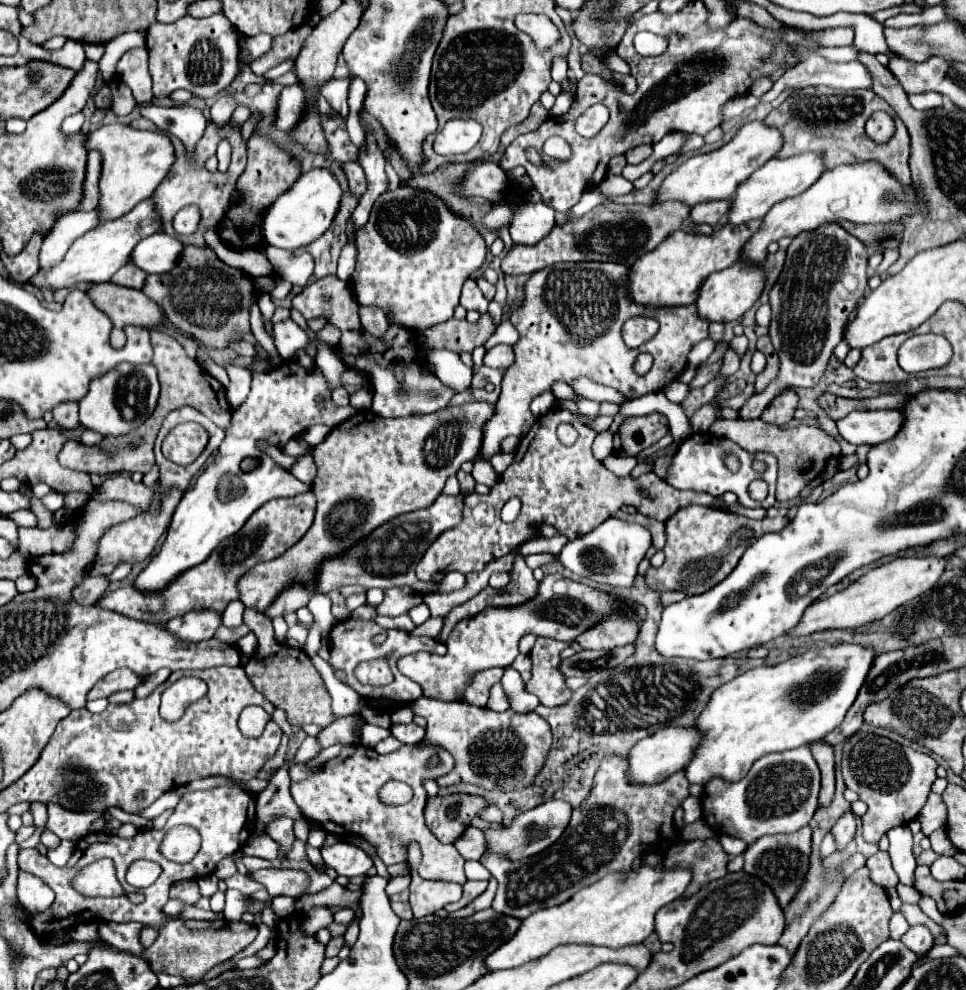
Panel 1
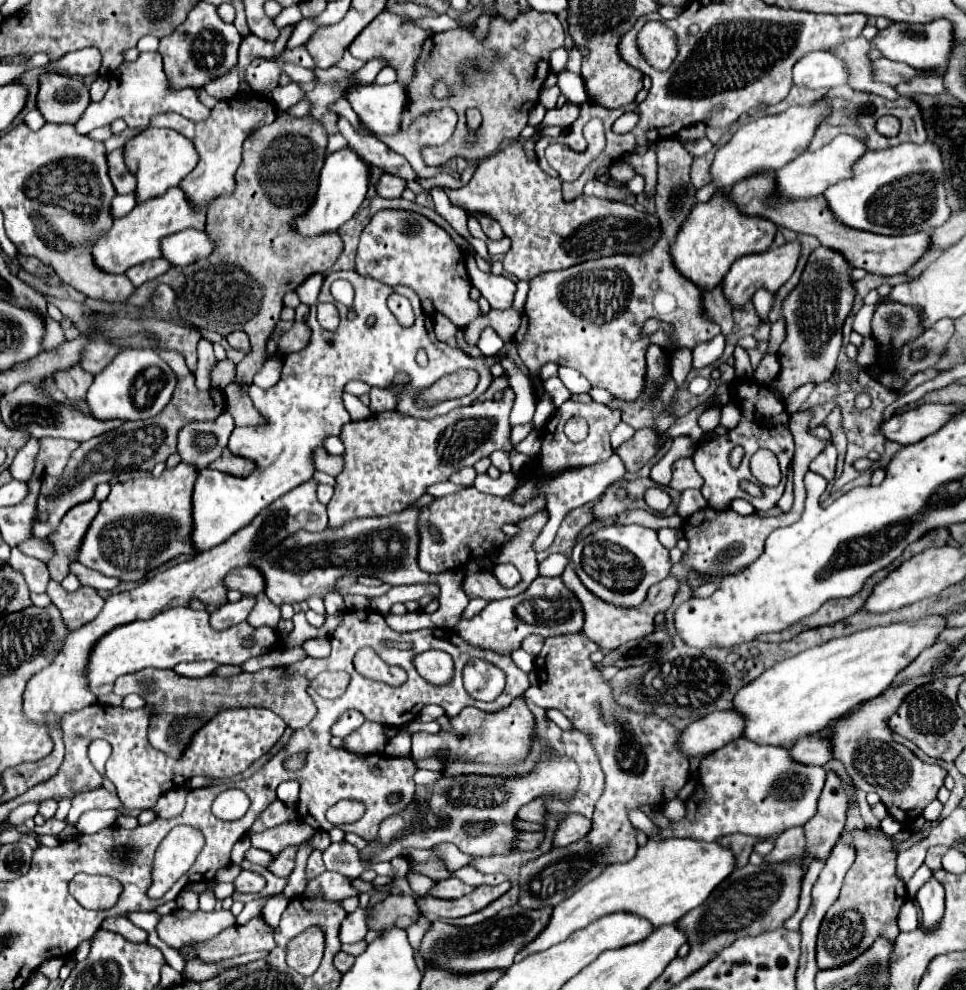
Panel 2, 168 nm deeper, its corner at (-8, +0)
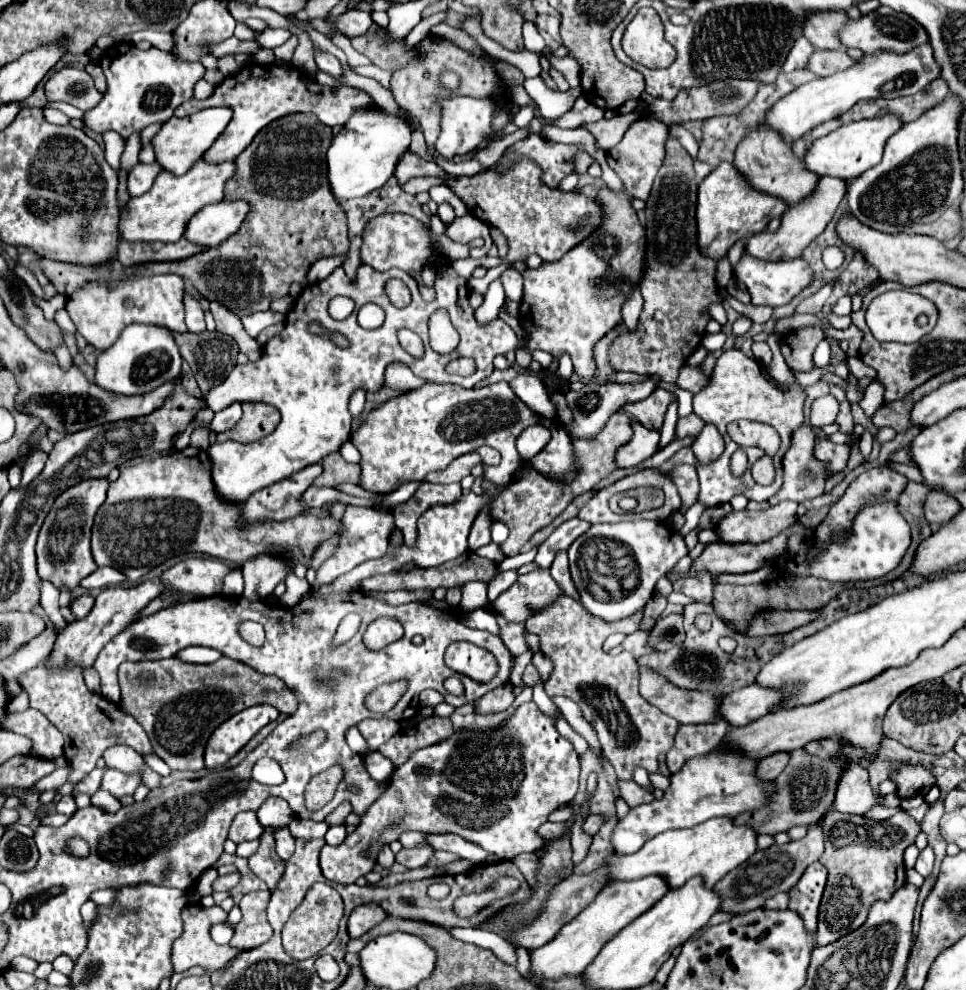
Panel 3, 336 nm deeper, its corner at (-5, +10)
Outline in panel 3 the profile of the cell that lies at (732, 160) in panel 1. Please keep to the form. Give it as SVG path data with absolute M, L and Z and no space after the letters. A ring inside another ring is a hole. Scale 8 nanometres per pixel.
M919 44L903 54L891 50L879 50L873 54L865 54L857 64L853 64L843 72L837 72L829 78L815 78L799 86L769 110L763 124L777 128L777 132L781 132L785 140L793 144L793 140L809 134L821 122L845 114L859 100L911 96L921 92L935 78L939 78L939 74L941 74L941 66L933 56L931 44Z

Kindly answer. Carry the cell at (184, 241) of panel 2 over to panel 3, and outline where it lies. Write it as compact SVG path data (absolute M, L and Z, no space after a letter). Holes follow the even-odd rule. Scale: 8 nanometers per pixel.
M219 200L209 204L193 216L185 230L185 238L207 248L219 246L241 228L249 210L251 206L245 200Z

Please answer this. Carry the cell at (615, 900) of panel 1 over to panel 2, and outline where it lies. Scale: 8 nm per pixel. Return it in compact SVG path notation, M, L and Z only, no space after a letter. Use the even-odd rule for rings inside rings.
M670 838L670 840L664 840L664 842L648 840L648 844L638 850L638 854L636 854L636 858L632 862L608 866L608 870L604 870L604 874L600 874L600 878L588 882L588 886L578 890L572 898L566 898L564 902L560 902L554 908L548 926L528 946L524 946L516 954L514 960L520 962L522 958L526 958L530 954L548 950L550 946L566 940L572 932L582 930L584 926L592 924L594 920L598 920L602 916L608 916L608 914L614 914L614 912L630 912L630 914L642 916L656 928L660 928L664 924L674 924L688 910L700 906L700 902L704 902L704 898L708 898L708 894L734 870L734 864L736 864L734 854L730 850L724 850L720 844L698 842L698 840L692 840L692 838Z

